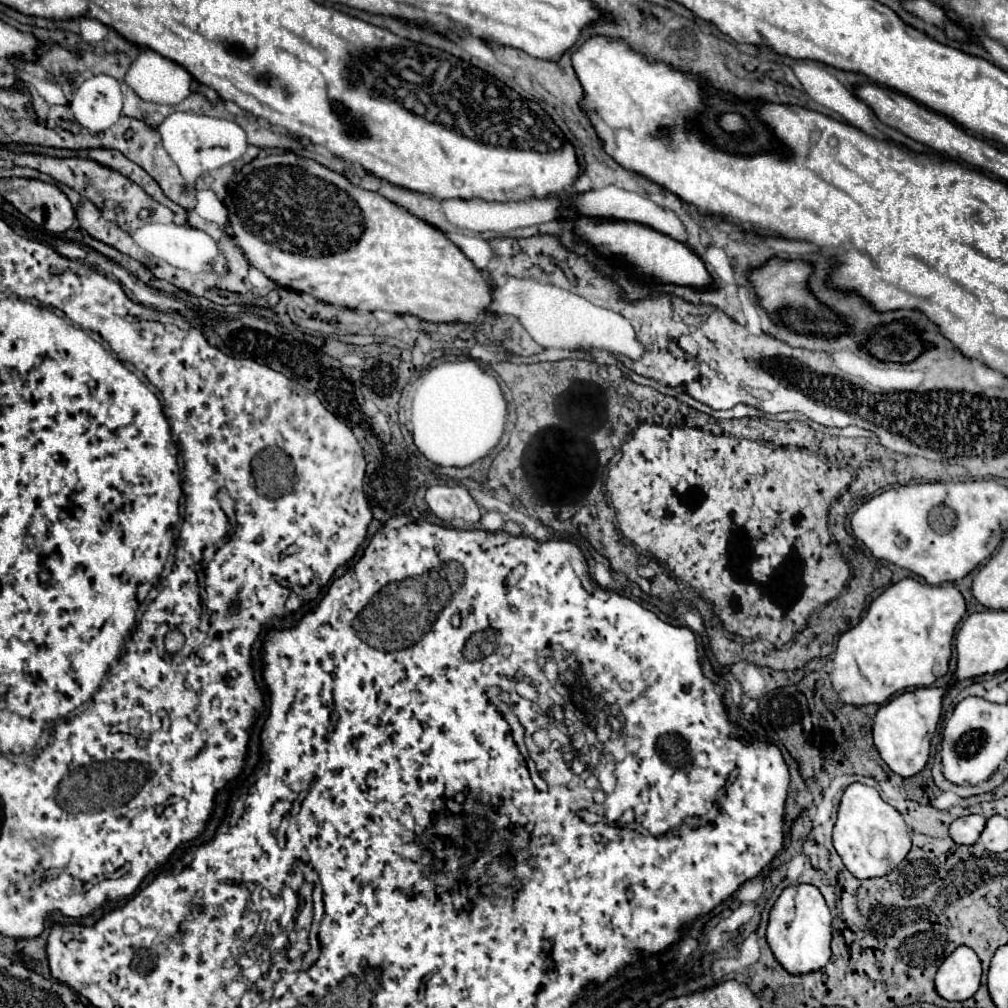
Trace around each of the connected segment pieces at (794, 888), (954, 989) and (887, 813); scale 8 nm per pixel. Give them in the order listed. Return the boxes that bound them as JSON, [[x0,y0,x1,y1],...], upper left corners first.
[[767,883,831,975],[937,947,981,1001],[833,783,911,879]]

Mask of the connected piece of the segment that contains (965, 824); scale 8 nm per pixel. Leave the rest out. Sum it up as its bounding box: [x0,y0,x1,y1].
[949,815,985,845]

